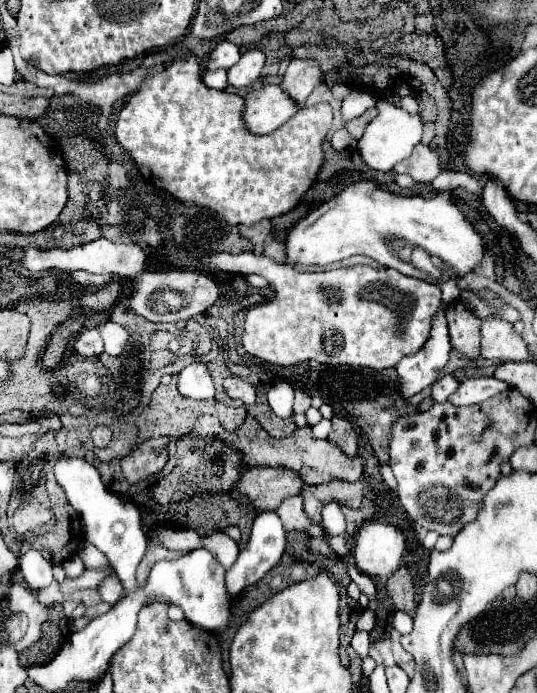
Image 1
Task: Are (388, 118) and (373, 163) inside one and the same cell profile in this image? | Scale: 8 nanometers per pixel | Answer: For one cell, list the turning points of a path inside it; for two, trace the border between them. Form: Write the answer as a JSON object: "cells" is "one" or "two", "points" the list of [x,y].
{"cells":"one","points":[[391,139]]}

